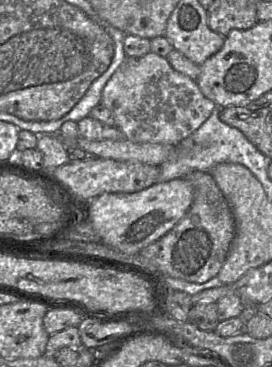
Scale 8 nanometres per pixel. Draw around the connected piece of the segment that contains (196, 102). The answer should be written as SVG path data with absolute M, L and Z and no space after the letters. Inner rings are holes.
M152 51L141 57L126 57L126 60L118 67L106 83L102 92L101 103L111 111L114 125L123 132L126 139L134 143L161 143L169 145L179 145L183 140L188 138L207 120L216 107L216 104L202 93L196 81L174 70L166 57L162 57Z

